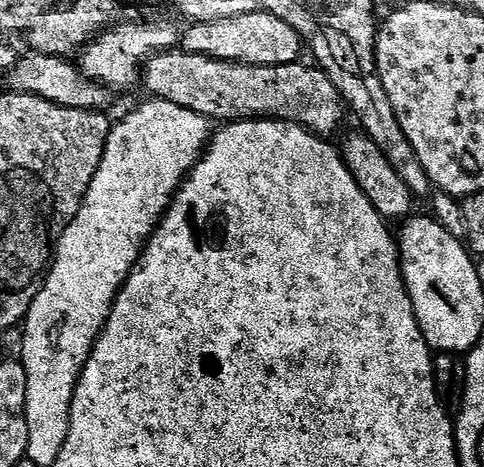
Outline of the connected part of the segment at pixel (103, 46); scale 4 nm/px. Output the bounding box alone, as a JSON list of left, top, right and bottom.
[78,21,182,91]

